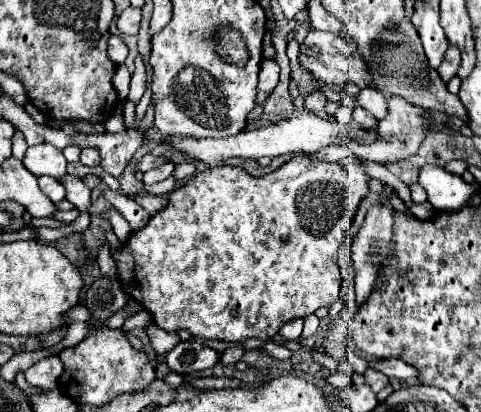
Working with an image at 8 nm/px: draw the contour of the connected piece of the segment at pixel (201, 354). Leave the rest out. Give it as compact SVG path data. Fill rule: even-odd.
M197 340L179 342L167 354L167 366L177 374L187 374L187 372L199 372L199 370L205 370L205 368L213 368L217 362L219 362L219 354L213 348L199 344Z

